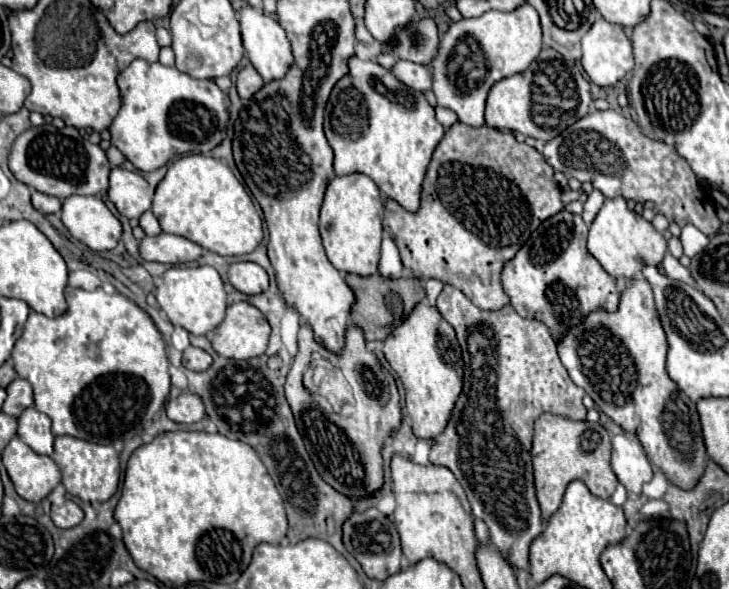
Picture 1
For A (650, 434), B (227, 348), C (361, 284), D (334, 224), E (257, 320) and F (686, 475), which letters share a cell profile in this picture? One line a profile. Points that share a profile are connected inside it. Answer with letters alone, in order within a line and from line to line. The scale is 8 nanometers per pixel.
A F
B E
C
D

